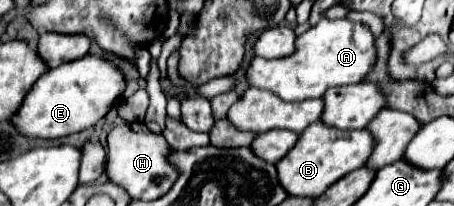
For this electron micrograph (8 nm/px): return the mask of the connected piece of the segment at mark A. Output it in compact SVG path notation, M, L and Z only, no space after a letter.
M323 19L297 39L297 51L283 59L255 57L249 65L249 85L269 89L283 101L303 101L323 97L331 87L353 85L367 79L377 63L375 35L365 23L351 19Z

